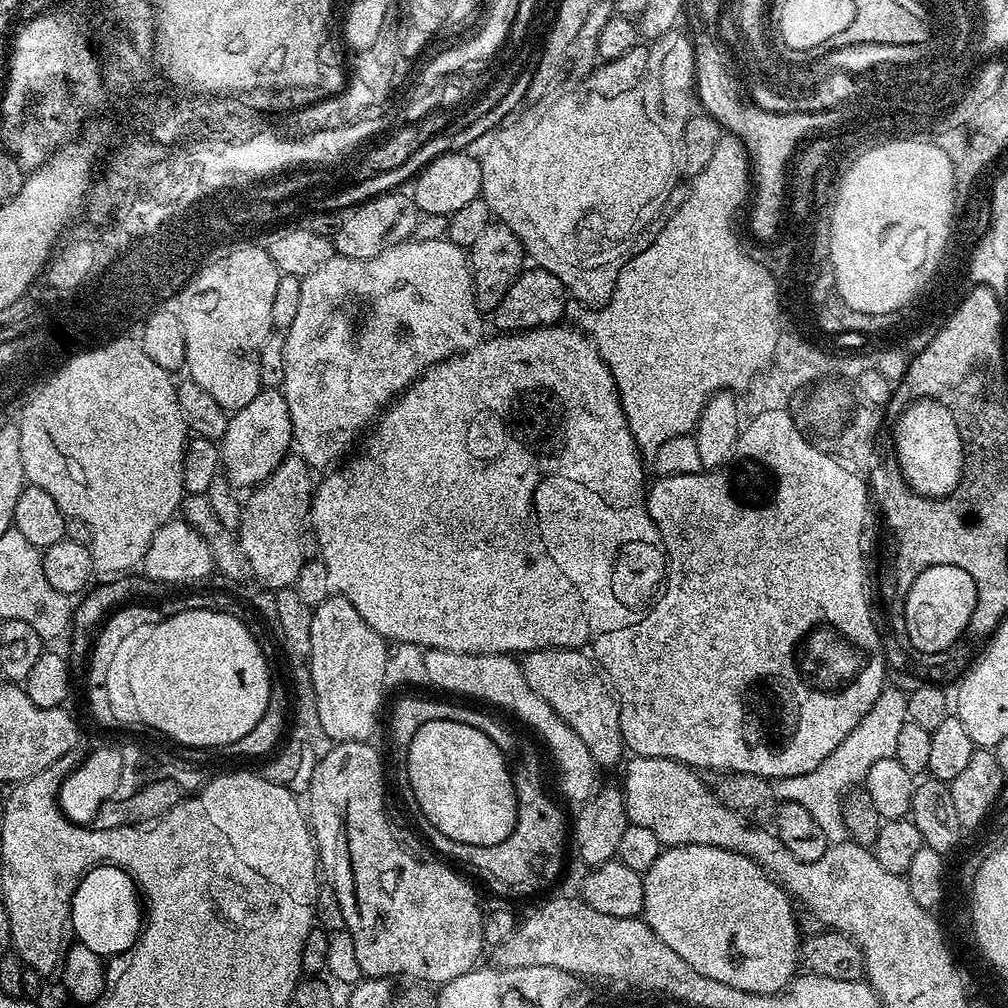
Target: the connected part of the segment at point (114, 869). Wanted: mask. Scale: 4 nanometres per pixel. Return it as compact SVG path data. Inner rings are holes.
M105 862L88 869L72 895L69 923L75 939L101 958L129 953L142 932L142 904L138 898L135 877L119 865Z

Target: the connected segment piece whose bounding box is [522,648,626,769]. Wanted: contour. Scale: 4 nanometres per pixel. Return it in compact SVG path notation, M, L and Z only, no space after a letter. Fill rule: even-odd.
M540 648L523 657L526 682L586 742L586 750L601 769L612 768L626 756L620 729L620 705L614 699L601 669L587 651L579 648Z

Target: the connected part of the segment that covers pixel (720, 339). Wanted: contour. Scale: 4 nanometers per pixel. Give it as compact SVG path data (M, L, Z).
M728 142L728 146L722 146L720 156L713 154L710 157L710 166L706 166L706 170L702 170L702 174L698 174L690 185L692 188L689 197L678 208L677 213L670 218L666 226L645 249L626 262L625 268L618 274L611 302L604 308L585 311L585 316L578 321L579 327L587 333L595 344L598 354L606 362L616 383L622 410L630 426L630 434L634 434L636 447L648 458L654 457L664 442L695 433L696 423L700 420L697 413L700 412L700 404L704 404L704 396L710 394L714 387L744 384L744 380L748 380L748 376L752 376L752 372L756 372L756 368L760 368L760 364L768 360L768 352L772 352L772 340L776 340L776 292L772 292L772 280L768 280L768 276L764 276L764 272L760 272L756 264L751 264L749 260L744 260L742 254L736 253L734 242L738 234L737 229L732 229L732 223L736 220L736 211L740 207L741 209L745 207L750 196L750 165L742 142Z

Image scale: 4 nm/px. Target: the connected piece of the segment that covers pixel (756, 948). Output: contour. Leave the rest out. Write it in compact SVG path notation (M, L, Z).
M693 844L668 846L661 851L654 866L650 866L648 871L643 873L643 878L644 911L642 919L644 923L650 926L650 930L654 930L654 934L658 934L658 938L662 938L662 942L666 942L666 946L670 946L670 950L674 950L674 954L678 954L678 958L690 962L690 966L694 966L694 970L698 970L698 974L706 974L706 978L718 978L718 982L726 982L726 986L734 986L738 990L754 994L781 992L783 988L787 988L792 977L797 975L798 965L801 963L802 935L800 936L800 928L796 925L796 912L792 909L794 901L782 885L776 883L762 866L758 866L746 854L738 854L734 850L722 850L718 846L694 846Z

